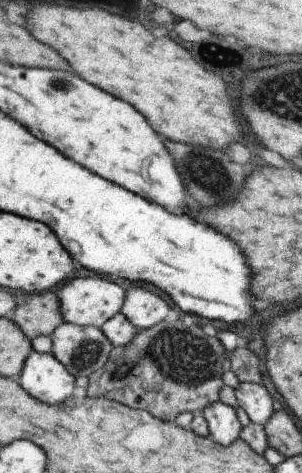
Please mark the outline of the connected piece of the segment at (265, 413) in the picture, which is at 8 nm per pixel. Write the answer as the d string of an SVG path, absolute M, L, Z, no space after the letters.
M239 382L235 390L238 403L247 412L249 421L261 426L266 423L273 413L273 400L268 391L262 385L250 382Z

